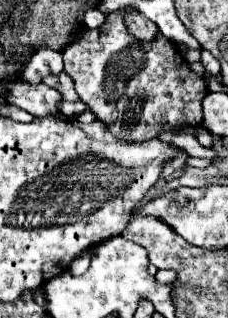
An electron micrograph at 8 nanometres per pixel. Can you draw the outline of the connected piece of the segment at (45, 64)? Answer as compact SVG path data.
M41 47L33 53L33 59L29 61L31 65L23 69L23 77L25 79L33 79L37 83L41 83L41 77L51 75L51 73L61 73L63 71L63 59L57 51L49 49L49 47Z

